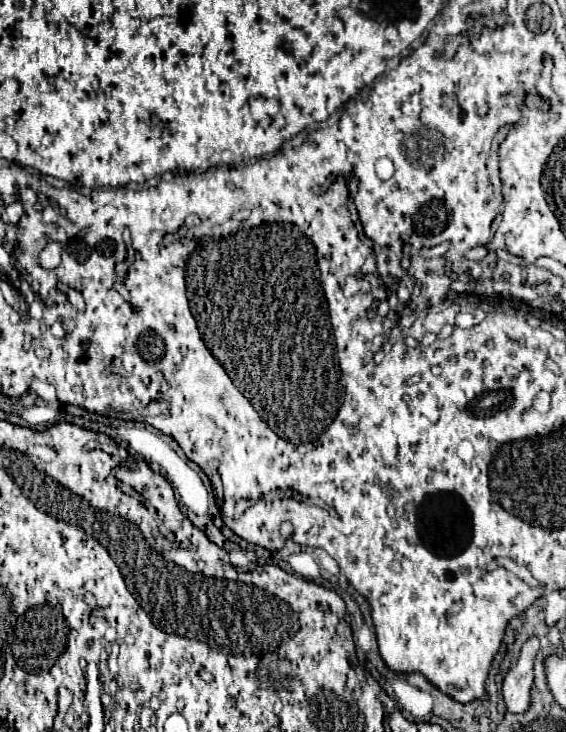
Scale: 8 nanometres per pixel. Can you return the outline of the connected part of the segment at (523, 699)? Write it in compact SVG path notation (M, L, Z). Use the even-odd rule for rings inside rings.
M530 637L521 648L518 661L504 677L502 695L510 713L524 713L530 707L530 687L532 687L532 667L538 653L538 637Z

